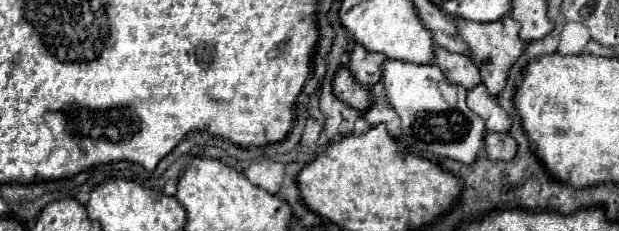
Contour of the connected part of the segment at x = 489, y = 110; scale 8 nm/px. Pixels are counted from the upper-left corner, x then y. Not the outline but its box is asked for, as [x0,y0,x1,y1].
[467,84,513,132]

